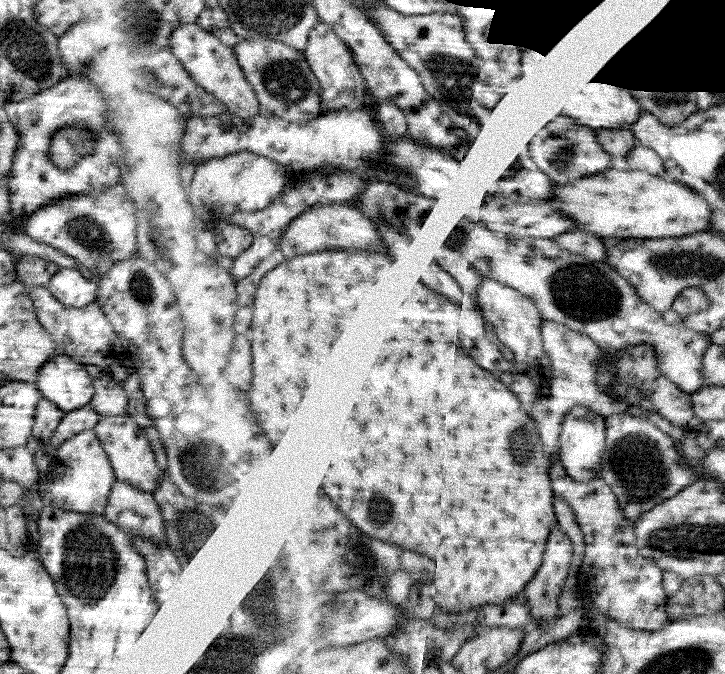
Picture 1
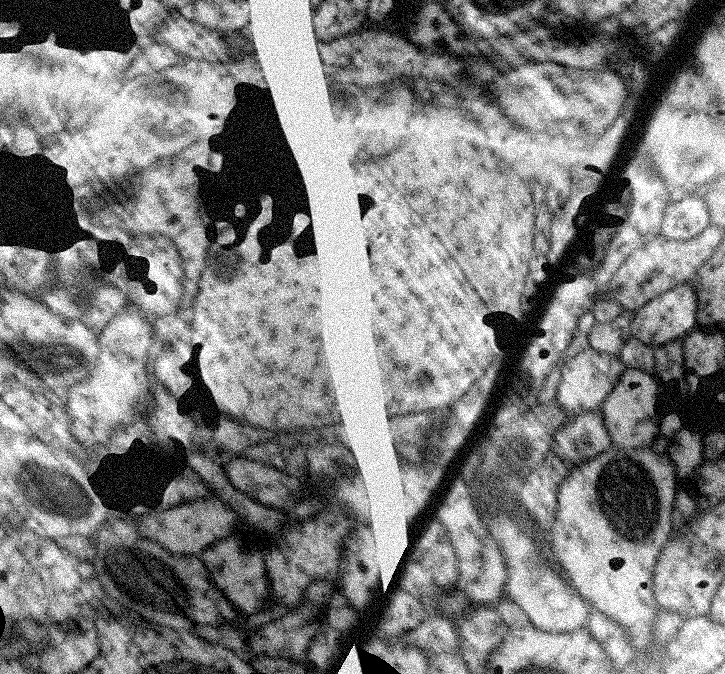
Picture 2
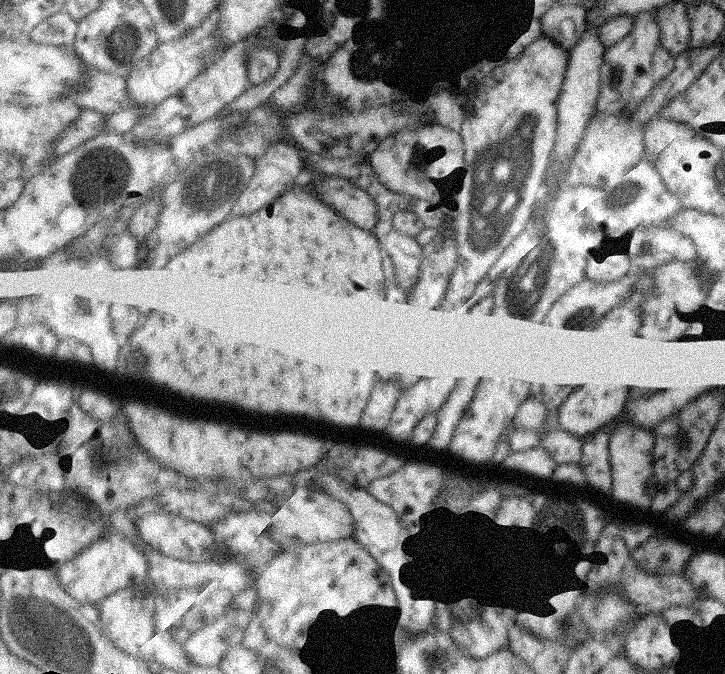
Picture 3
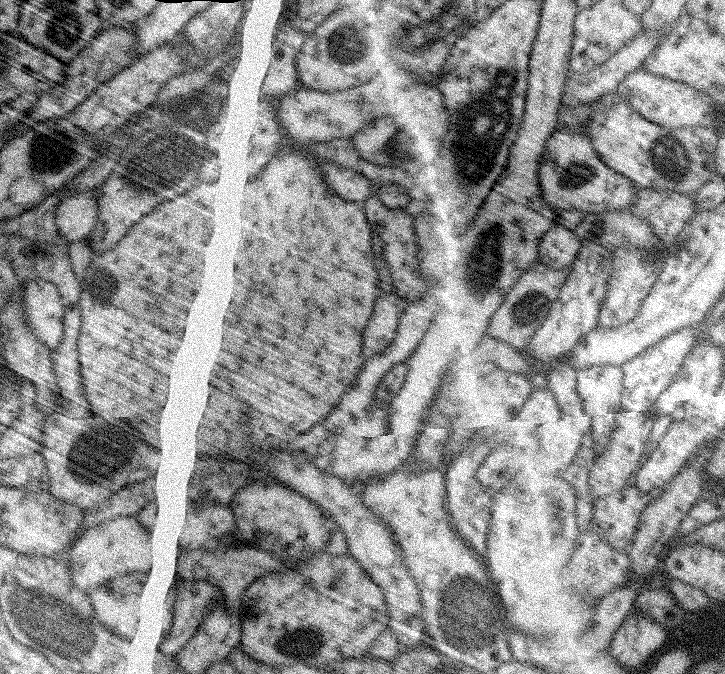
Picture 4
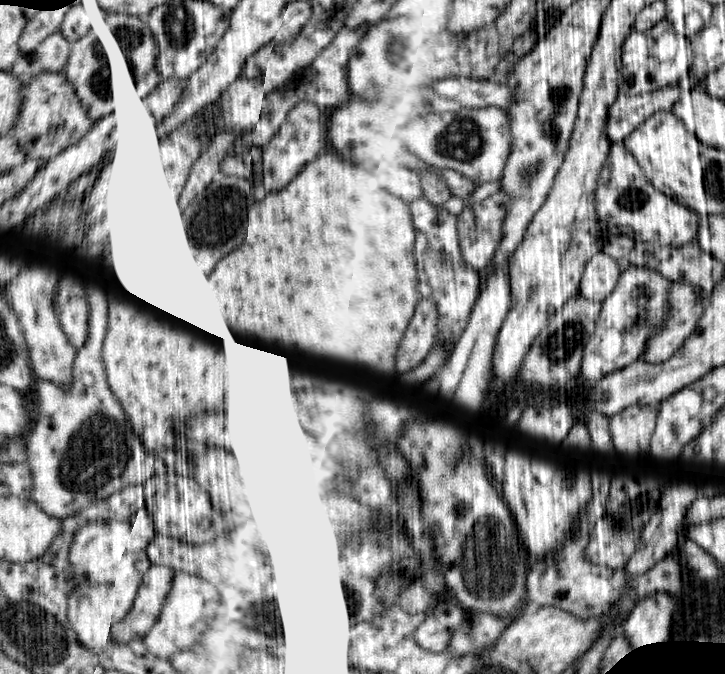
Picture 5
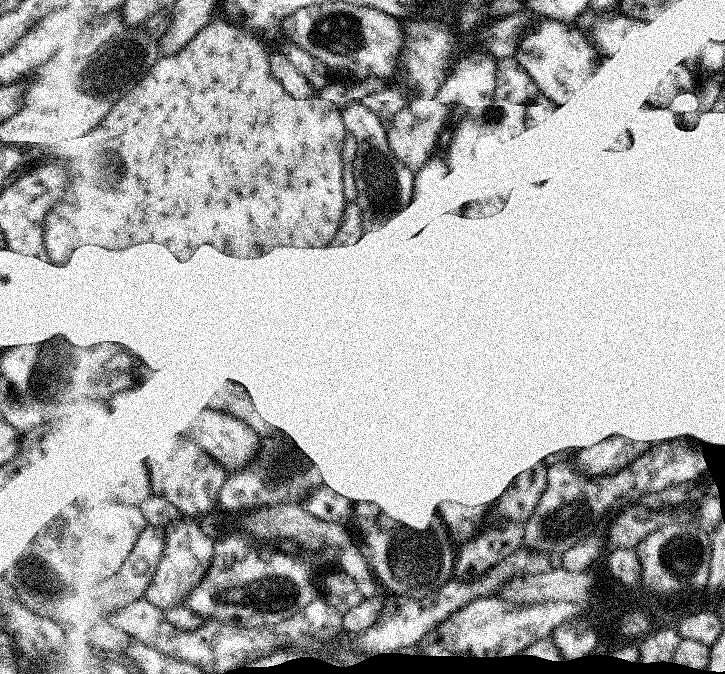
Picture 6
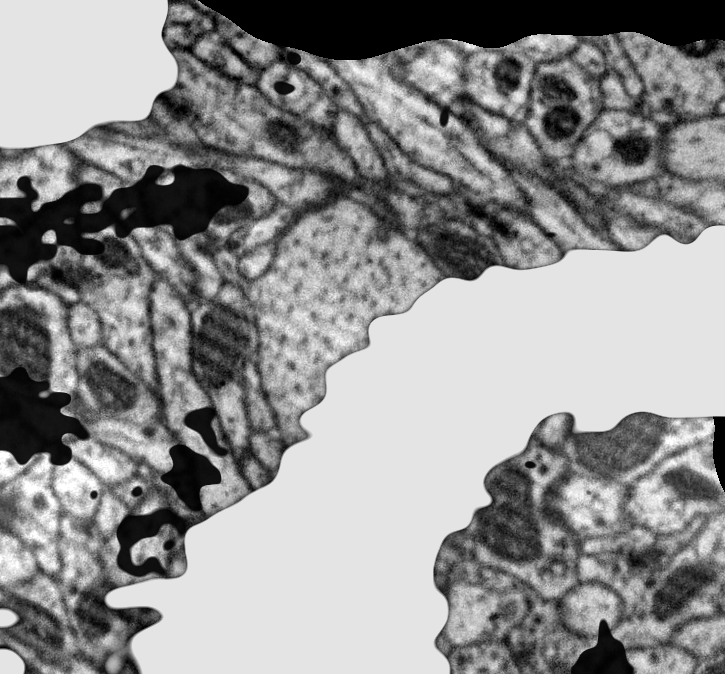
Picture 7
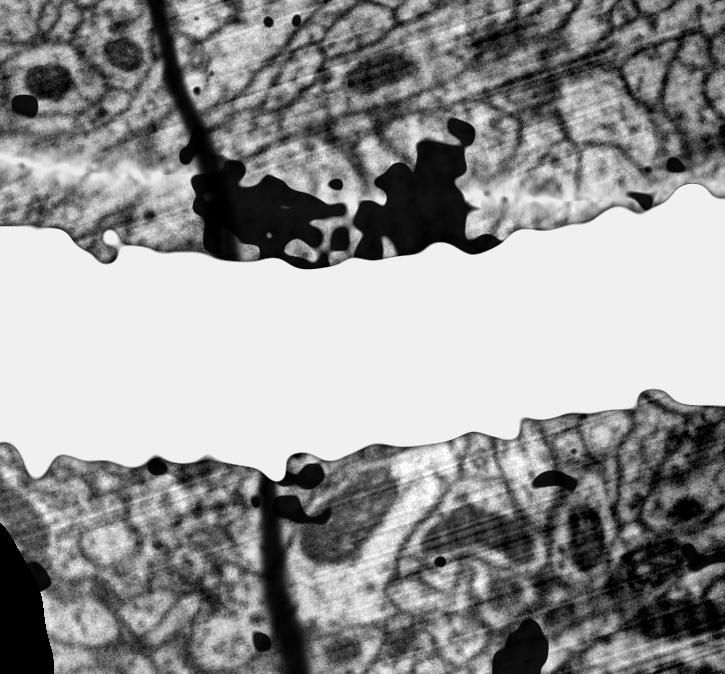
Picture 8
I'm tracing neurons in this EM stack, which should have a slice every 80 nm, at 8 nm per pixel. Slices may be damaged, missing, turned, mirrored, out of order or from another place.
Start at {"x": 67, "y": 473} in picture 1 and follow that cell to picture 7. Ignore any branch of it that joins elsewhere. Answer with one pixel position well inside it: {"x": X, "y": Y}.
{"x": 78, "y": 491}

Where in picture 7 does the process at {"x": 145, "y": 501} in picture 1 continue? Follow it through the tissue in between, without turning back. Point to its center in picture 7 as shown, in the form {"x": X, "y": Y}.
{"x": 109, "y": 513}

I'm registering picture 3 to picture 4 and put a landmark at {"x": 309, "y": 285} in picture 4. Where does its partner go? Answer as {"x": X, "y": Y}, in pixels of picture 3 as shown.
{"x": 309, "y": 370}

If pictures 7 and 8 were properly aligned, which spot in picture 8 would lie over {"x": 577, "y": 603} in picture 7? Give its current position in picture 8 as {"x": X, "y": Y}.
{"x": 132, "y": 538}

